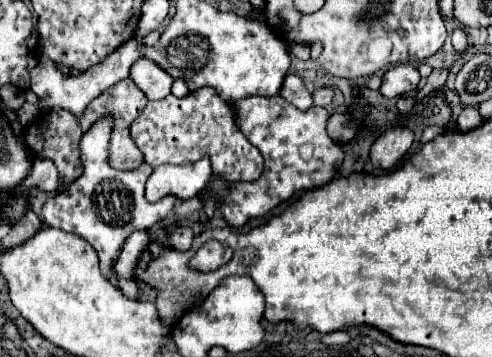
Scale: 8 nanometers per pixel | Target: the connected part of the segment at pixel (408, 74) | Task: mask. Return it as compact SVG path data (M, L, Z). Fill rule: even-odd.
M396 65L386 71L382 77L382 95L384 97L402 97L414 93L420 81L420 73L414 65Z

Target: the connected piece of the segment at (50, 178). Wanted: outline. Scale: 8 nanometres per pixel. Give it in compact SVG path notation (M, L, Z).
M35 158L30 173L30 187L38 187L42 191L58 189L58 170L52 159Z

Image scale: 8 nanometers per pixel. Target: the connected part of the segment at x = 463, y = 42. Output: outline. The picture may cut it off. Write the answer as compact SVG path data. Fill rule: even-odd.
M454 29L452 31L451 41L458 53L462 53L468 47L468 35L462 29Z

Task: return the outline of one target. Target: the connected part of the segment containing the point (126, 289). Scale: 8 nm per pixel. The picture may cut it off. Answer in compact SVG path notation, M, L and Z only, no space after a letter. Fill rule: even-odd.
M118 279L118 287L122 289L124 297L132 299L132 301L140 301L140 289L138 289L138 283L136 281L130 281L130 279Z

